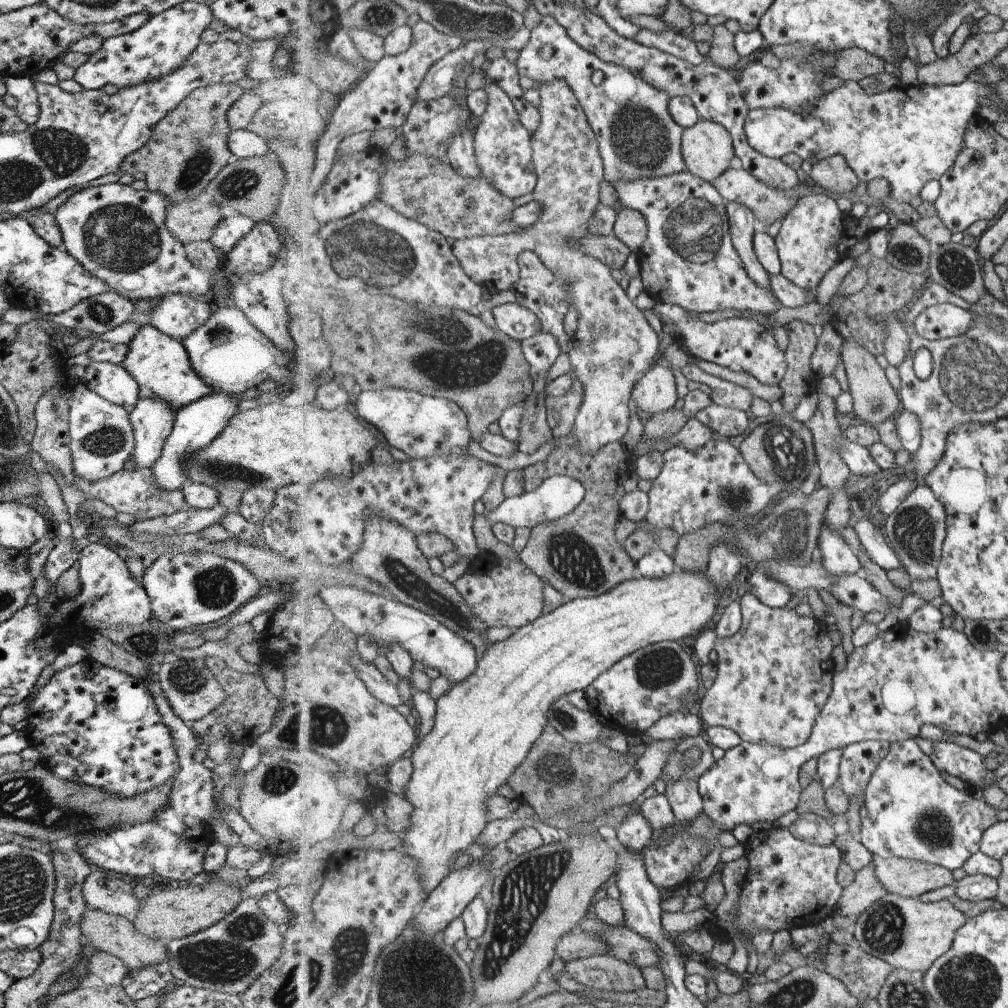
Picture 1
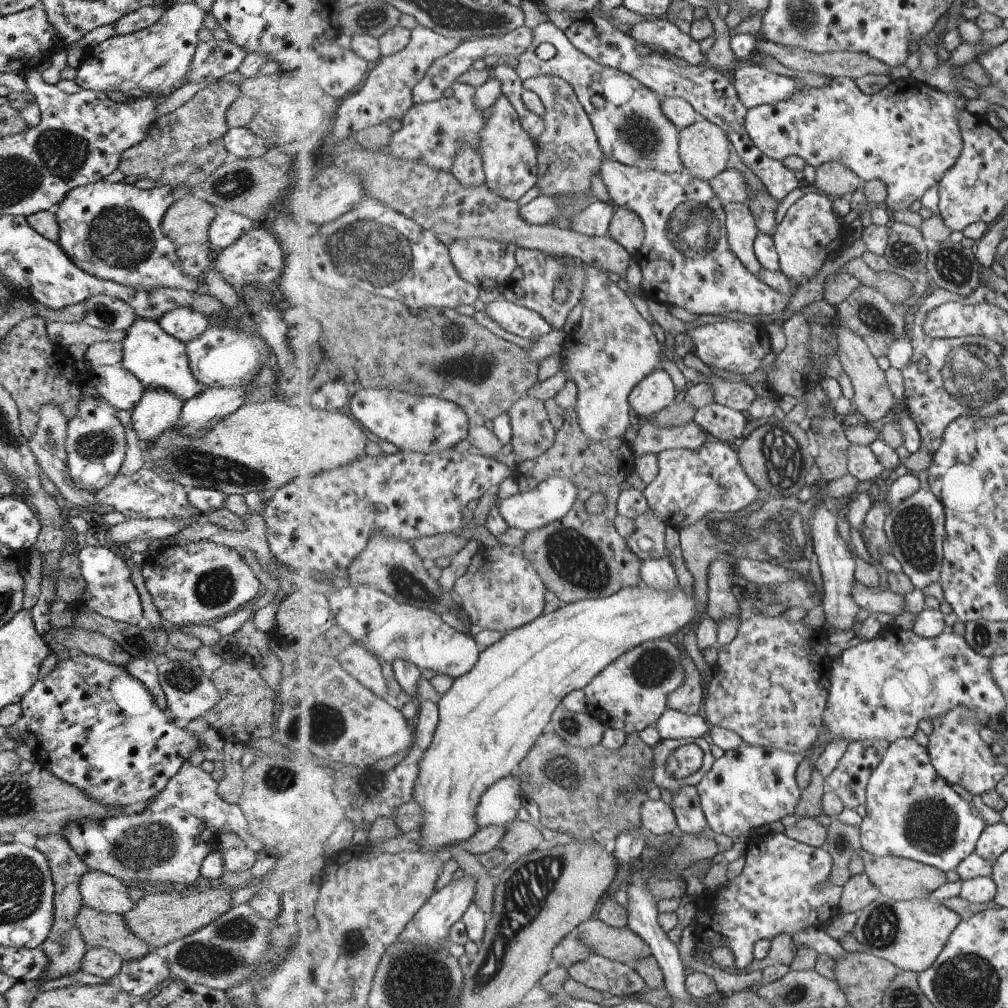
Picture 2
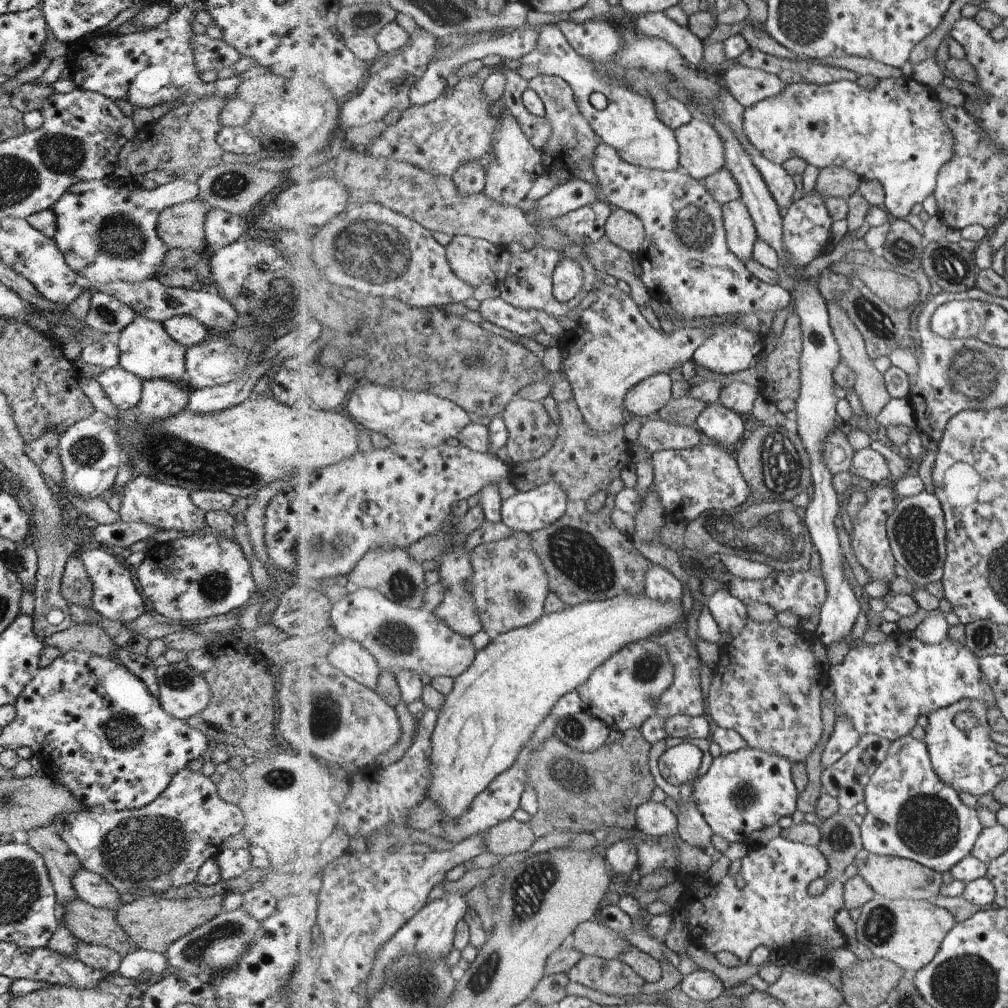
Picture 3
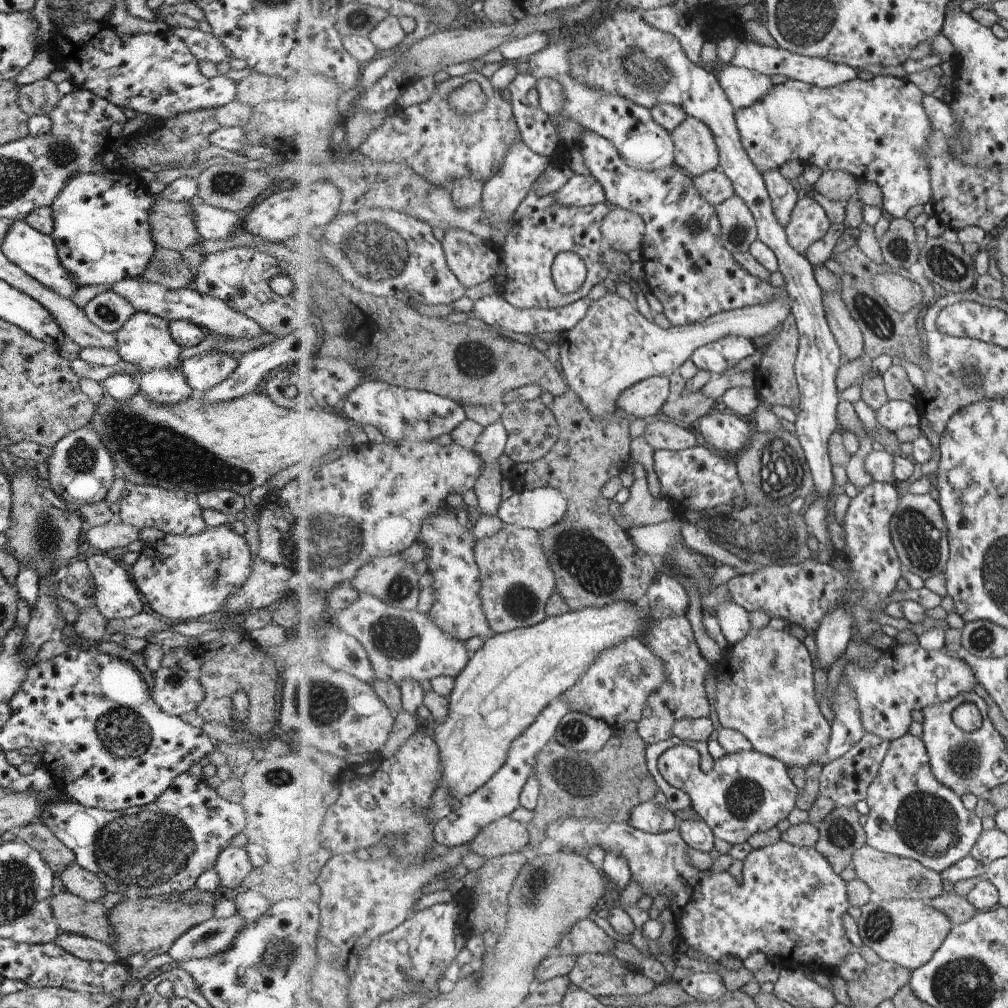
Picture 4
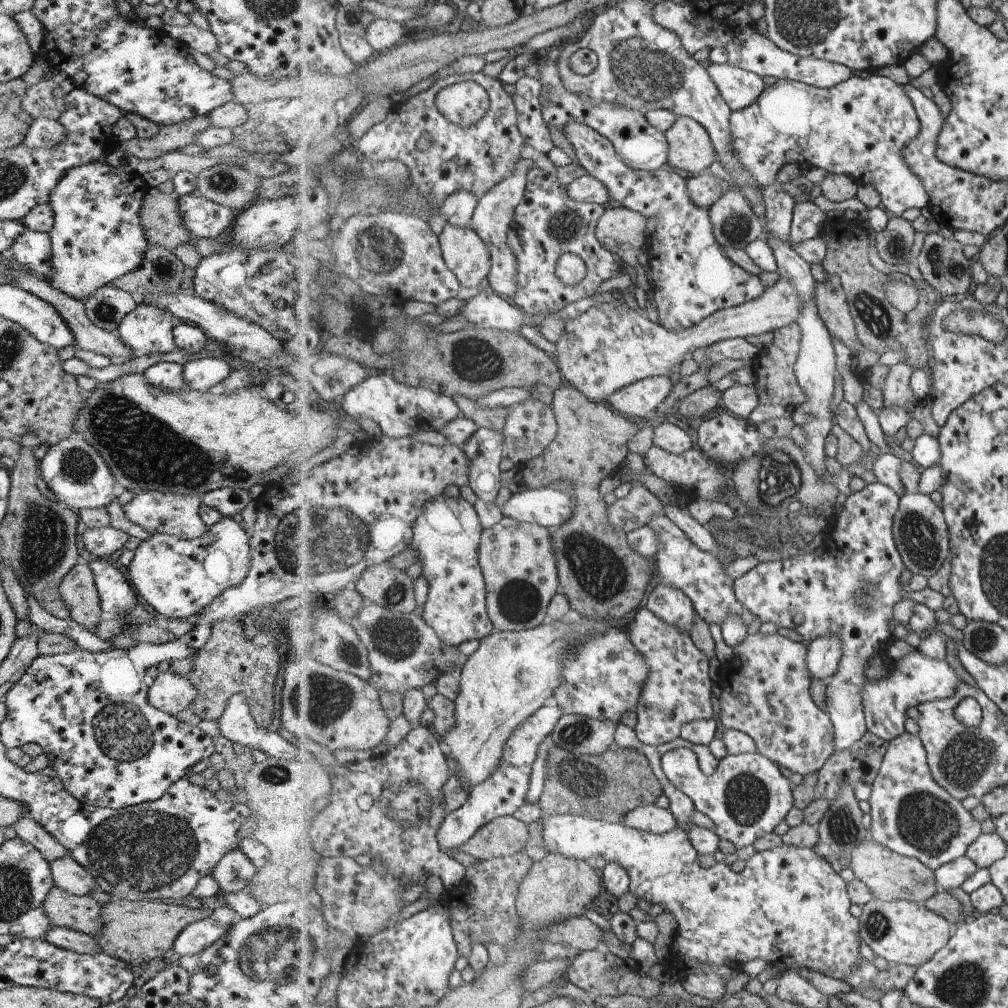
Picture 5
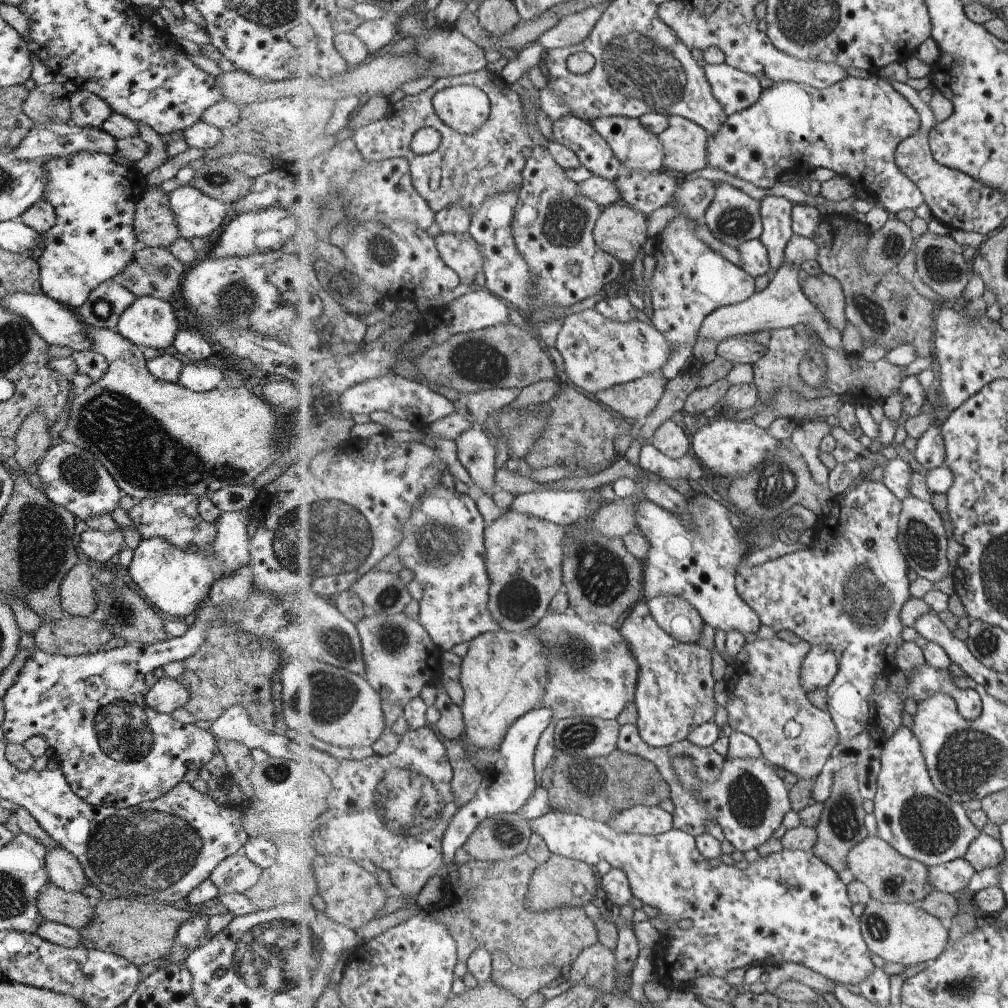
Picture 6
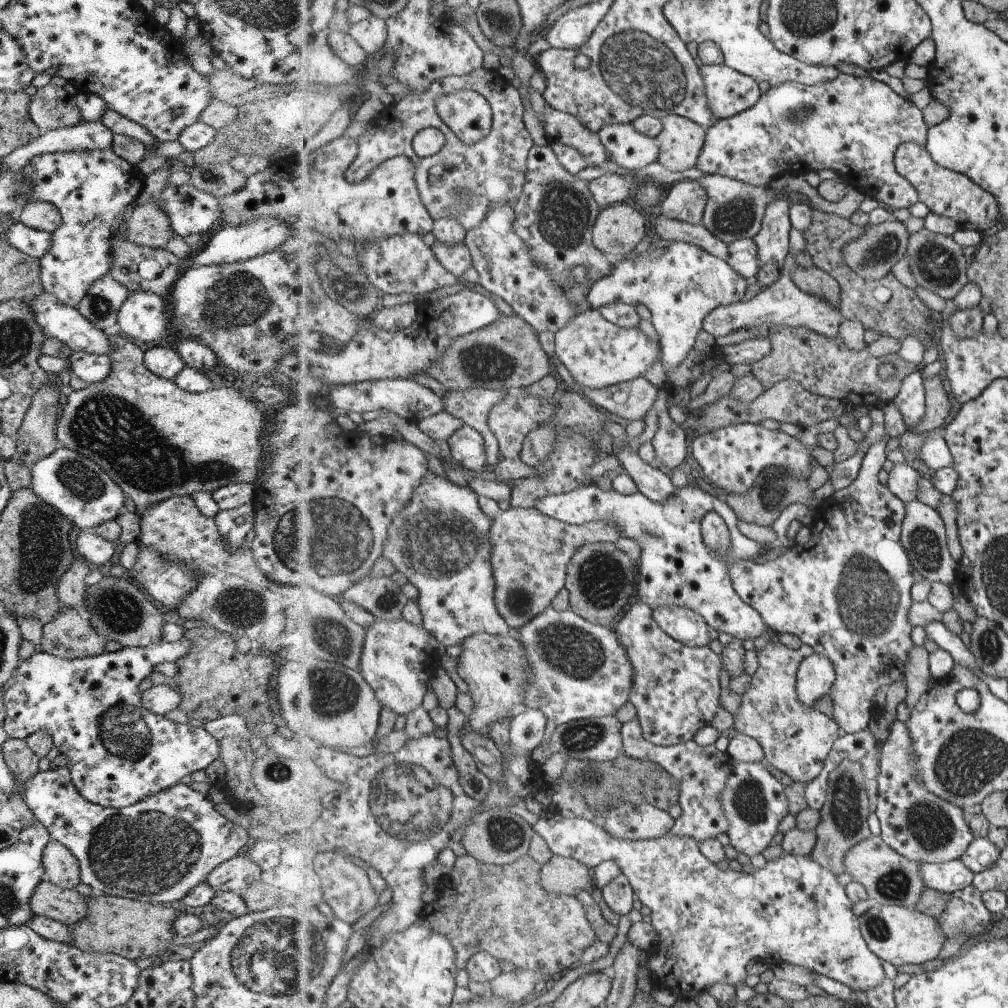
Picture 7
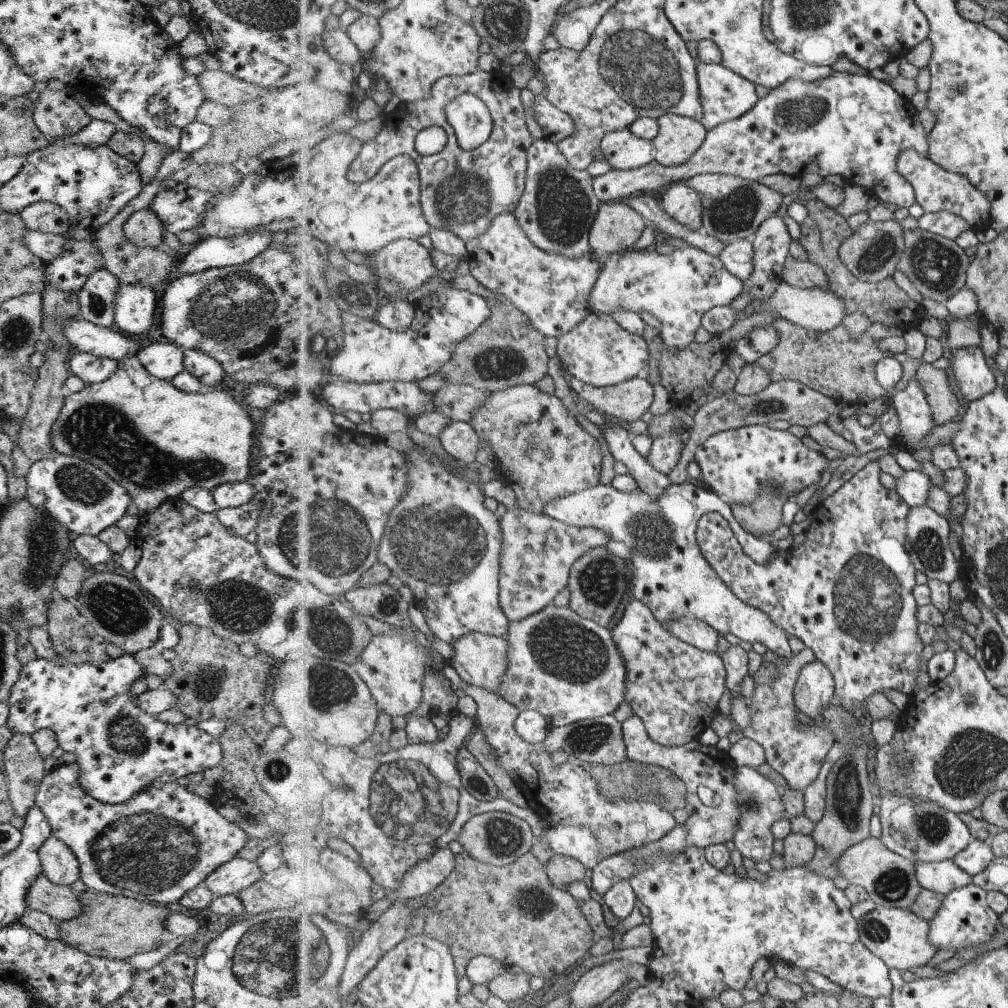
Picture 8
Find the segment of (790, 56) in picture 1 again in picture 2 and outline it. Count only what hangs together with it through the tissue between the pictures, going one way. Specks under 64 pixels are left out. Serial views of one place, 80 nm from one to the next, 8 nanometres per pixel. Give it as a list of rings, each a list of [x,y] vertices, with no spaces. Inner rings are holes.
[[[753,62],[747,66],[739,64],[730,74],[740,99],[748,109],[789,99],[805,86],[795,82],[795,76],[771,72],[771,68],[760,67]]]

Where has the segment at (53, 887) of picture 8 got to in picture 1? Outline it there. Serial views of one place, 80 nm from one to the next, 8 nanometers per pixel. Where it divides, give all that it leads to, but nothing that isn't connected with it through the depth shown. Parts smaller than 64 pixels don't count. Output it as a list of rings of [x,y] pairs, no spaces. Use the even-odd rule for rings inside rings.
[[[89,908],[81,913],[79,928],[87,947],[116,956],[127,969],[138,969],[151,963],[165,961],[168,957],[163,942],[141,935],[131,921],[119,915],[110,915],[100,909]]]

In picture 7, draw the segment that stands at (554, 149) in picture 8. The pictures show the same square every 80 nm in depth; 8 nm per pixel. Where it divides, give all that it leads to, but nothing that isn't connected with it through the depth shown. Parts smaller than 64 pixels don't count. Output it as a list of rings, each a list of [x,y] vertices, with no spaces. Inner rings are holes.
[[[552,143],[537,144],[530,150],[526,186],[522,198],[515,206],[516,223],[521,241],[526,242],[536,263],[550,268],[555,283],[564,288],[564,293],[574,301],[587,300],[593,282],[613,272],[613,258],[603,254],[594,243],[592,232],[601,205],[590,189],[590,181],[572,173],[558,157]],[[577,266],[588,268],[585,282],[577,283],[570,278],[570,270]]]

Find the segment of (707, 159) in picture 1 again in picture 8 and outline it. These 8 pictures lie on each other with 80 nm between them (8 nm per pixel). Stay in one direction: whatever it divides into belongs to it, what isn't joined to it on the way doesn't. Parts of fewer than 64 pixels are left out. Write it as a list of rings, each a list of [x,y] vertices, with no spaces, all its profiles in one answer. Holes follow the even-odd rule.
[[[681,115],[658,118],[659,134],[652,140],[655,161],[666,167],[686,163],[706,142],[708,129],[702,121]]]

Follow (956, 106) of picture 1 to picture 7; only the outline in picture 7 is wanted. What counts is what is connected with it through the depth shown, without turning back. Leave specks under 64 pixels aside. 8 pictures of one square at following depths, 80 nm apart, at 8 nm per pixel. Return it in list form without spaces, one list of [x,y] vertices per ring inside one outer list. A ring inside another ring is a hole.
[[[841,73],[835,80],[823,86],[787,81],[771,87],[762,94],[762,98],[753,108],[730,119],[720,120],[707,128],[706,139],[695,168],[705,175],[725,175],[758,187],[767,187],[771,178],[780,177],[787,172],[797,174],[833,169],[843,176],[853,175],[853,178],[859,178],[865,174],[865,178],[871,176],[883,182],[887,174],[887,188],[881,188],[881,198],[875,199],[883,206],[895,209],[911,208],[920,201],[919,193],[910,180],[897,172],[894,163],[897,149],[903,143],[911,141],[920,145],[925,145],[928,141],[928,129],[923,120],[923,112],[916,108],[915,104],[895,92],[885,82],[871,77]]]

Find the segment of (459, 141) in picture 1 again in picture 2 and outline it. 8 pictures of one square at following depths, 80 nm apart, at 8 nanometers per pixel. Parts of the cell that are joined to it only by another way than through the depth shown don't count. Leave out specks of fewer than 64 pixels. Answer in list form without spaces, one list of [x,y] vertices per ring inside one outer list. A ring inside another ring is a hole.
[[[465,146],[459,150],[451,171],[463,186],[478,187],[486,184],[484,160],[473,147]]]

